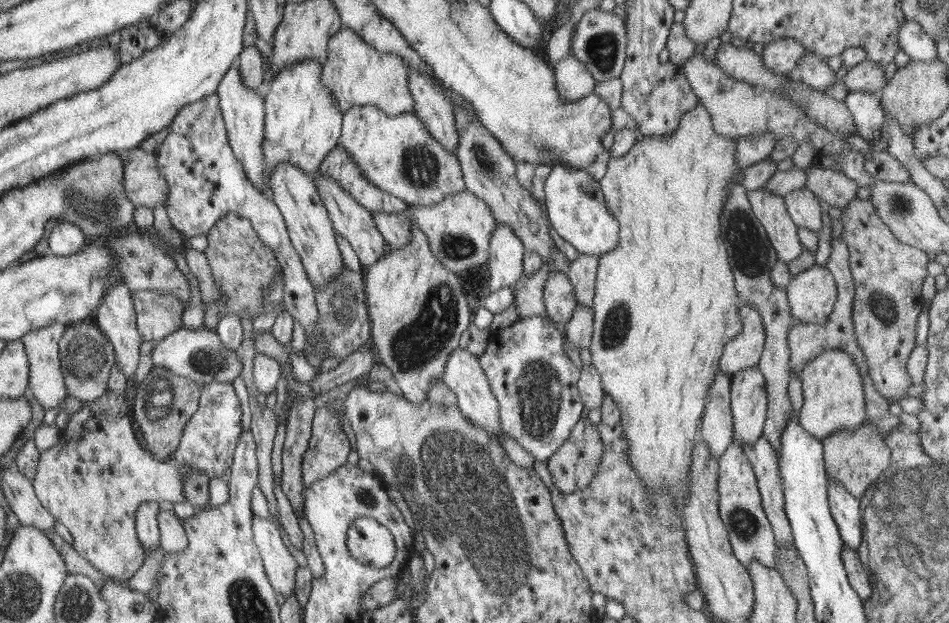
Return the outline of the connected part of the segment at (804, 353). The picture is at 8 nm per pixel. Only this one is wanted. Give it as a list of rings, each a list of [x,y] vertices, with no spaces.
[[[840,236],[835,238],[831,242],[832,251],[826,266],[833,274],[834,280],[837,282],[837,300],[834,305],[834,310],[828,318],[828,322],[824,324],[818,323],[802,323],[794,321],[790,326],[790,332],[788,332],[788,347],[790,351],[790,367],[796,377],[800,378],[802,369],[806,367],[806,364],[810,363],[810,360],[816,358],[821,352],[828,350],[840,350],[851,354],[854,357],[854,362],[858,366],[858,372],[862,378],[862,382],[865,385],[864,394],[870,401],[873,398],[880,399],[881,394],[876,390],[876,387],[872,383],[872,379],[868,375],[868,367],[866,367],[866,360],[854,333],[854,326],[852,320],[852,301],[854,301],[855,286],[853,276],[850,270],[850,251],[845,245],[845,240]]]

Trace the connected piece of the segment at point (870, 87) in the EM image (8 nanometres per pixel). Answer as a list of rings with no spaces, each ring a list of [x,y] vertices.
[[[868,58],[850,68],[841,81],[848,86],[848,92],[852,93],[881,93],[888,82],[884,77],[884,67]]]

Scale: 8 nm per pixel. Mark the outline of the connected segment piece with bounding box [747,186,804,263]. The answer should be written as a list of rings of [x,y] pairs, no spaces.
[[[762,186],[747,191],[747,197],[777,252],[777,260],[789,263],[798,258],[804,246],[798,239],[799,226],[791,219],[783,196],[775,195]]]

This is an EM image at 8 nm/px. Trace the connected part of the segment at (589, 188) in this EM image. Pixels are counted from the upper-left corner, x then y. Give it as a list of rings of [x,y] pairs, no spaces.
[[[556,163],[545,180],[544,199],[554,230],[579,253],[601,256],[619,243],[620,223],[609,211],[601,184],[587,170]]]

